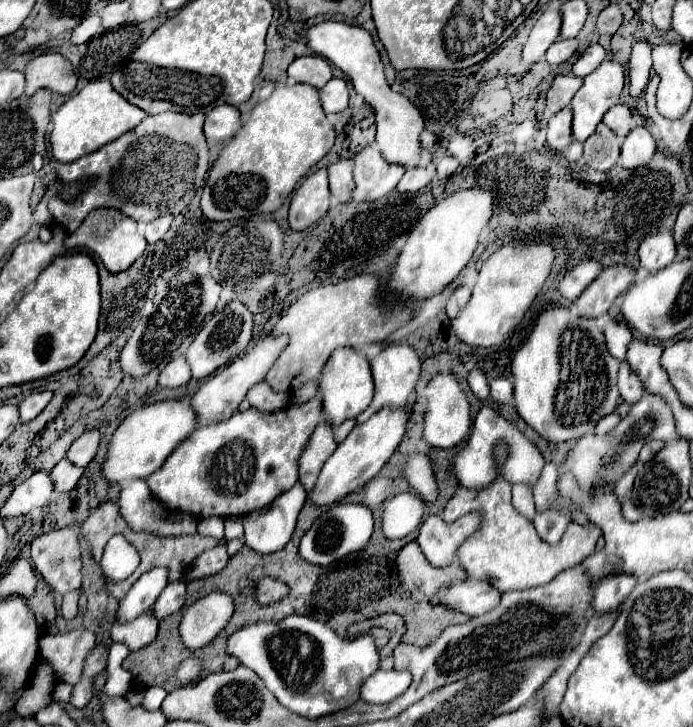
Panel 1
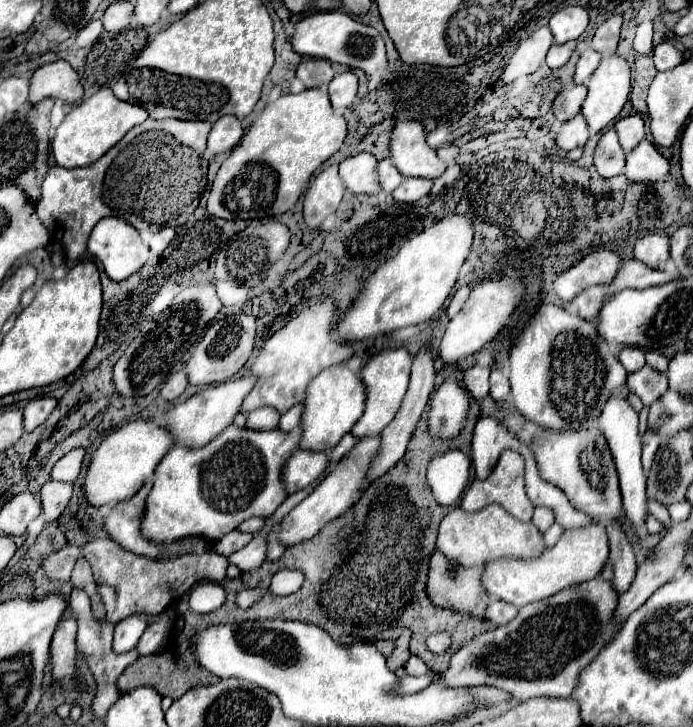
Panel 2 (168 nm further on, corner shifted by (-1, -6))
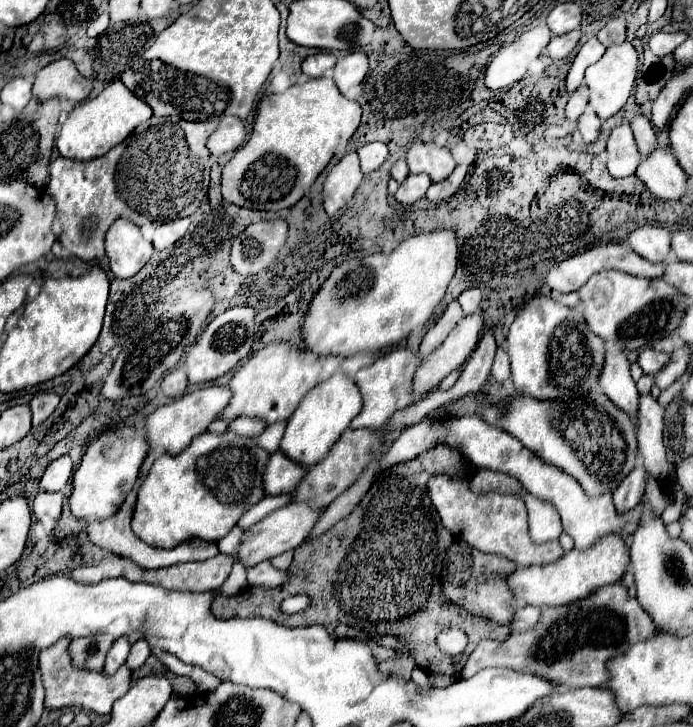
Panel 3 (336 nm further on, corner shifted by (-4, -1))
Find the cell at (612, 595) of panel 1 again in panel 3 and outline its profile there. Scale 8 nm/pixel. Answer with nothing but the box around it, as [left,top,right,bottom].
[613,465,647,513]

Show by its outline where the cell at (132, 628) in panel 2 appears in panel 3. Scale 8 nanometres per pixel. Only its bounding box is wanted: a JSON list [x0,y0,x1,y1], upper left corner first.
[103,637,131,675]

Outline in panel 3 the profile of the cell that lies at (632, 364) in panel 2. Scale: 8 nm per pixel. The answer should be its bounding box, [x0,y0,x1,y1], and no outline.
[637,349,671,375]

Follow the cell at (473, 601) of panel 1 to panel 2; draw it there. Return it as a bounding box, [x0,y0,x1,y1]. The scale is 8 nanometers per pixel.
[484,600,518,626]

